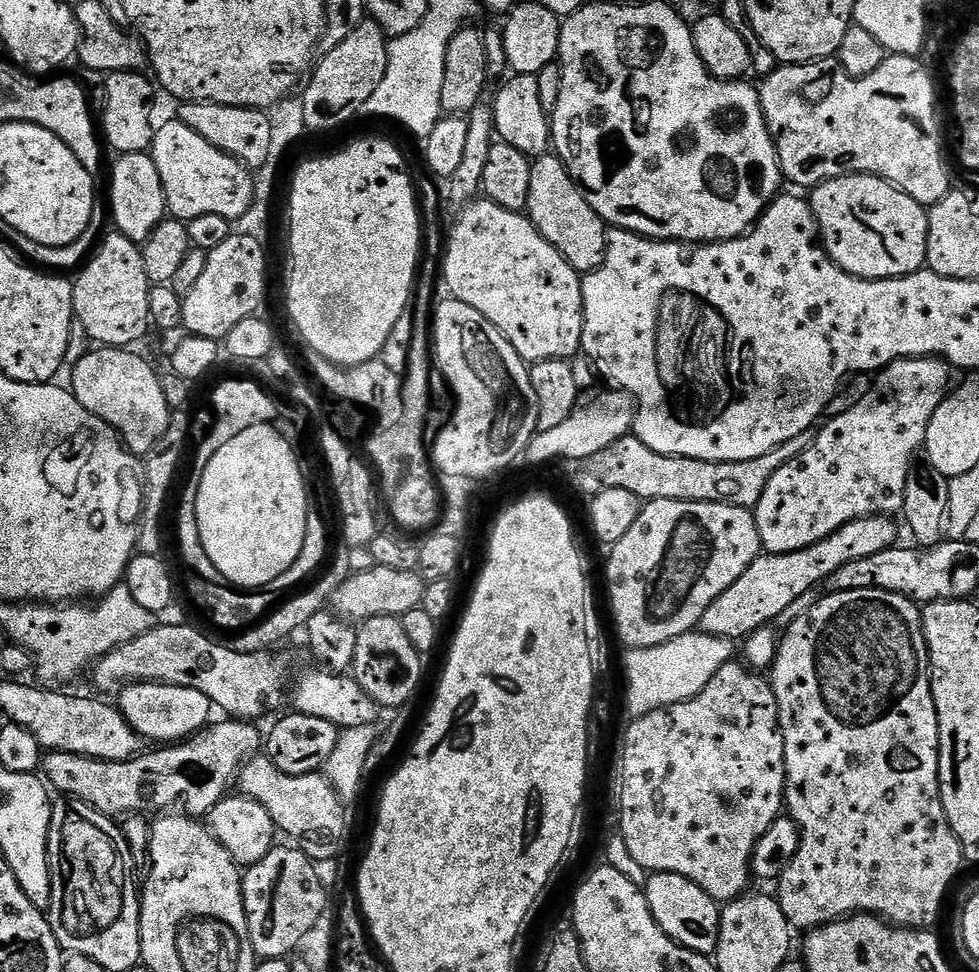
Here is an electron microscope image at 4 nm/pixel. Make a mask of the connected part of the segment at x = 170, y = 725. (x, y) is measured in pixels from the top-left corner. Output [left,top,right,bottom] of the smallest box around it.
[119,682,214,742]

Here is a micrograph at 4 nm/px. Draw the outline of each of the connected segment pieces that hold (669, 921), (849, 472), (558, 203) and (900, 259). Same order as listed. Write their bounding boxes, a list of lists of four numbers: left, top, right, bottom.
[[643,872,721,954],[754,358,953,556],[526,154,609,274],[810,176,928,280]]

